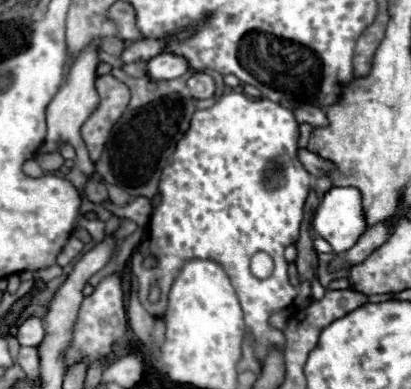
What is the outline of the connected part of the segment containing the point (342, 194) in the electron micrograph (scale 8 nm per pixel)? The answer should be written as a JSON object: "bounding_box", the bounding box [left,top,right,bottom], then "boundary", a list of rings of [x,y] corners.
{"bounding_box":[314,187,366,253],"boundary":[[[332,187],[314,215],[314,231],[324,237],[336,253],[352,249],[366,227],[362,193],[356,187]]]}

